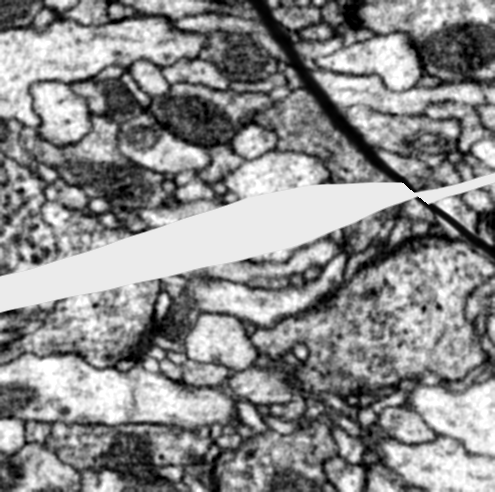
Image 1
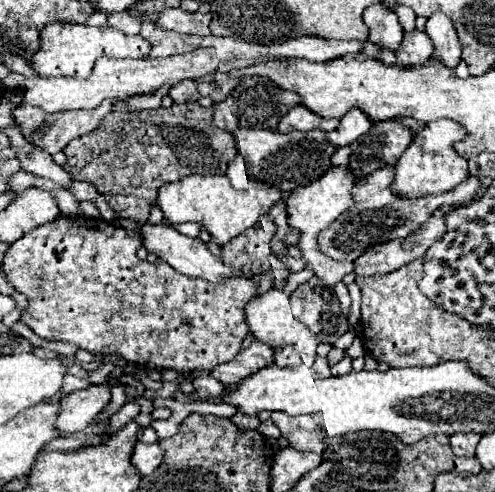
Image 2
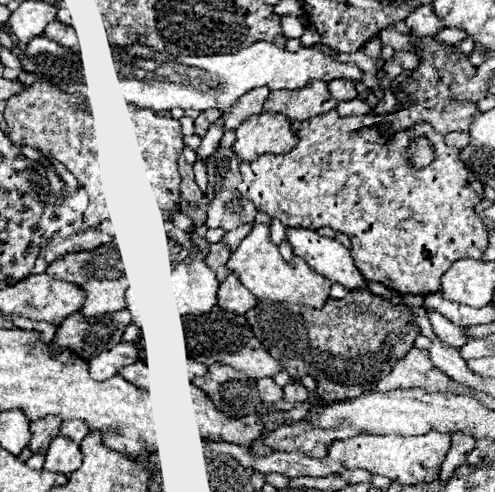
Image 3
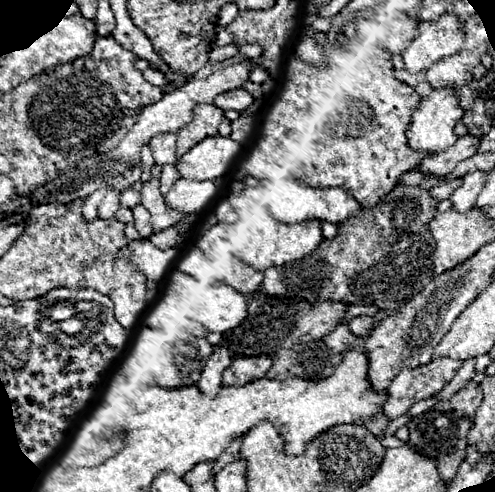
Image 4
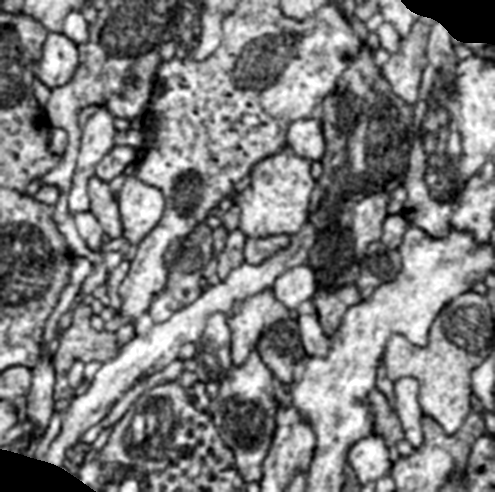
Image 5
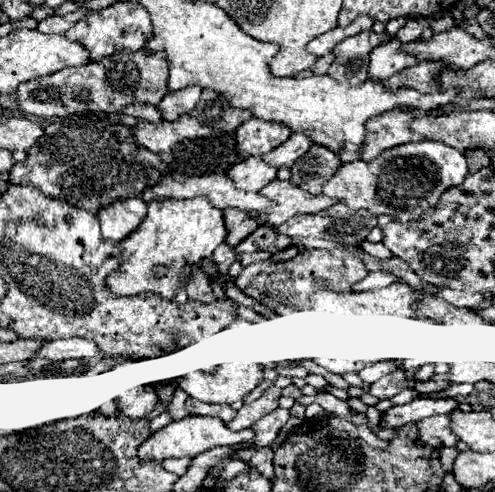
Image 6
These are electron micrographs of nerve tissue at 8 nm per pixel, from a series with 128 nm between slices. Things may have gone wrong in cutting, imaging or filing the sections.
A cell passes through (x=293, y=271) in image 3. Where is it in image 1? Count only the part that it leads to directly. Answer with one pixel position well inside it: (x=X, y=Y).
(x=264, y=181)

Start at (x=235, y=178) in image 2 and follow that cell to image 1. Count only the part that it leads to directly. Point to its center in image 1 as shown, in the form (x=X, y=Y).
(x=252, y=142)

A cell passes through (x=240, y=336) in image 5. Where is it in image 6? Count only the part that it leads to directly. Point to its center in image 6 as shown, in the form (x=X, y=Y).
(x=292, y=201)

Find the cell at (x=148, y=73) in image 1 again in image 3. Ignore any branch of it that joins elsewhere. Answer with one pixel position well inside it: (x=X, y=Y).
(x=105, y=365)

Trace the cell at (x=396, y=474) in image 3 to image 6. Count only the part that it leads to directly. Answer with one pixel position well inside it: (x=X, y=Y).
(x=23, y=54)

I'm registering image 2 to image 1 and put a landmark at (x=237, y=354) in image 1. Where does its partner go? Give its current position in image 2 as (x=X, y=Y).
(x=264, y=322)

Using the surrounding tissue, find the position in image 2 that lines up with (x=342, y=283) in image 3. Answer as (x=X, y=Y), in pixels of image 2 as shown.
(x=138, y=212)

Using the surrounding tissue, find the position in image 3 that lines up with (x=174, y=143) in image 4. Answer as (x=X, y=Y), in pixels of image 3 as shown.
(x=267, y=93)

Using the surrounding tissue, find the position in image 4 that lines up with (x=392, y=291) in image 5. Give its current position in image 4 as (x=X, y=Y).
(x=306, y=376)

